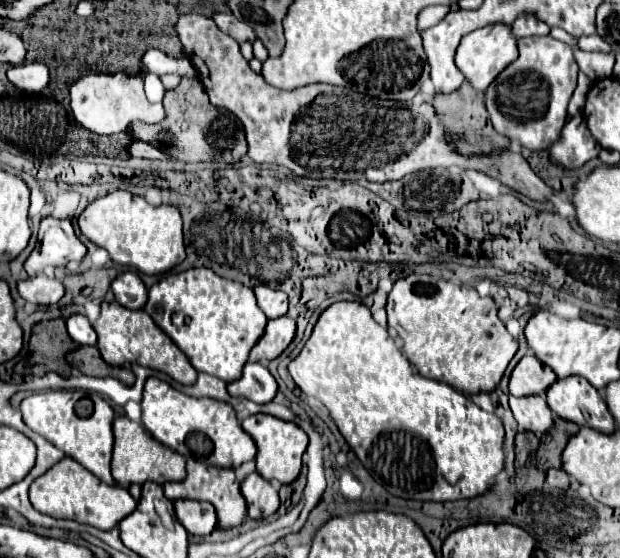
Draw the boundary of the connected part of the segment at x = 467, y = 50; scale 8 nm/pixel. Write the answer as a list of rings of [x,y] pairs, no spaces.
[[[495,22],[491,26],[483,26],[463,36],[455,54],[455,64],[463,72],[463,76],[471,82],[471,86],[475,86],[477,90],[485,90],[499,76],[499,72],[503,72],[517,56],[519,56],[517,38],[513,36],[511,26]]]

